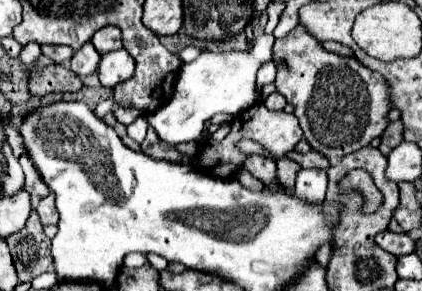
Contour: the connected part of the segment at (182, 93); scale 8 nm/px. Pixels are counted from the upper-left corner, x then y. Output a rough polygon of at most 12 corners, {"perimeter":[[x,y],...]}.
{"perimeter":[[249,50],[201,52],[181,66],[171,98],[147,116],[161,140],[201,138],[205,122],[257,98],[271,60]]}

